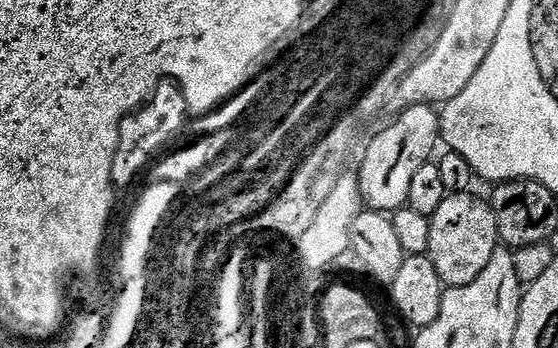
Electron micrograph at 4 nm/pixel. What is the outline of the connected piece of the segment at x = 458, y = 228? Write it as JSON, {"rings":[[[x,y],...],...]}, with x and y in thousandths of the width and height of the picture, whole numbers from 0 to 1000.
{"rings":[[[848,555],[799,557],[794,589],[772,621],[772,693],[769,695],[769,747],[780,761],[792,816],[799,828],[844,819],[873,750],[891,724],[894,690],[887,612],[875,580],[853,572]]]}

